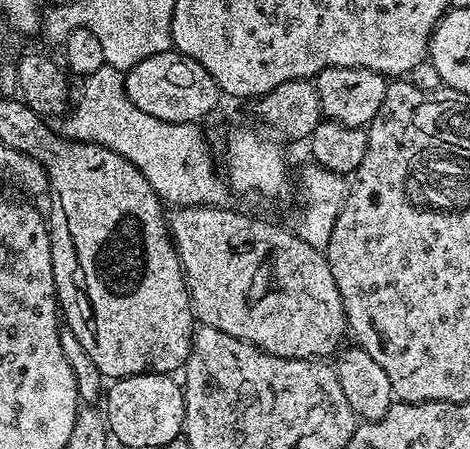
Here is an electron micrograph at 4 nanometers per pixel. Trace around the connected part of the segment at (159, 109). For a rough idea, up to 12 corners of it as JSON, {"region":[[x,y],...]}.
{"region":[[151,56],[124,77],[139,110],[174,124],[219,104],[211,75]]}

